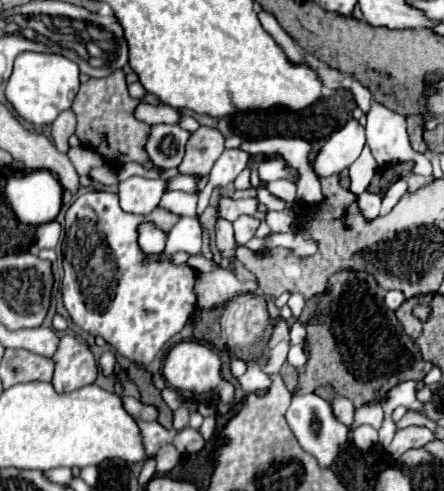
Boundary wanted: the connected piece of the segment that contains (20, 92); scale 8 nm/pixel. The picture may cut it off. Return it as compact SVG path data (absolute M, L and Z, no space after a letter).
M26 51L14 61L14 71L6 85L6 99L24 121L32 125L50 125L62 111L70 109L80 87L78 75L78 65L62 55Z

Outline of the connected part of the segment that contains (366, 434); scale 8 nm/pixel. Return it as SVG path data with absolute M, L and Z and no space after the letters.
M360 425L356 427L352 433L352 441L360 451L368 451L370 447L374 447L378 443L378 431L370 425Z

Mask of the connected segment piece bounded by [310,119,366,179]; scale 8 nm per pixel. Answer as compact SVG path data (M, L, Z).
M350 119L342 129L336 129L328 139L324 139L320 151L310 163L316 177L330 177L348 169L360 155L366 143L364 127Z

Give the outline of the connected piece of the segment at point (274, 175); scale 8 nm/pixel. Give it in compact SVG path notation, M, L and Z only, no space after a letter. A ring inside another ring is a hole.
M276 157L276 159L266 159L258 165L258 175L260 175L260 181L264 183L270 183L270 181L276 181L276 179L290 179L294 181L296 177L296 169L286 169L286 161L282 157Z

